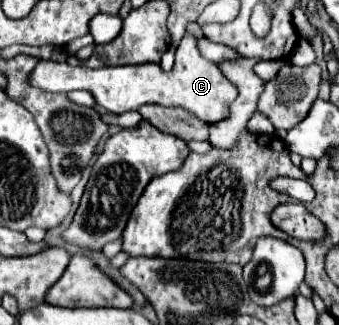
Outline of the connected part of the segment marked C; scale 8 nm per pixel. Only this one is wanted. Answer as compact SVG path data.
M185 35L177 47L175 65L171 71L163 71L159 63L143 63L141 67L101 67L89 69L83 65L39 61L35 71L29 75L29 85L41 91L67 93L75 89L89 91L97 105L109 113L123 113L129 109L139 109L145 103L157 103L165 107L183 107L195 113L205 123L219 123L225 119L229 105L237 97L237 87L221 75L215 63L205 61L197 53L197 43L193 35Z

